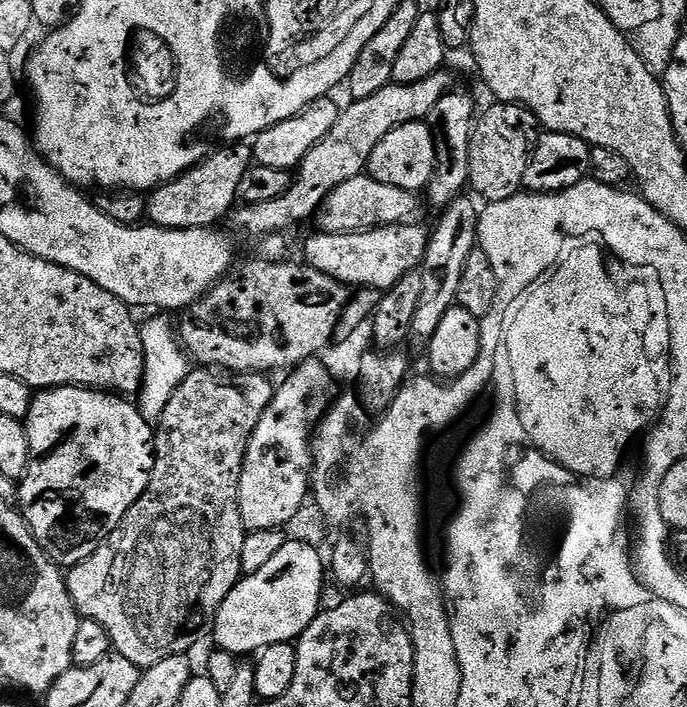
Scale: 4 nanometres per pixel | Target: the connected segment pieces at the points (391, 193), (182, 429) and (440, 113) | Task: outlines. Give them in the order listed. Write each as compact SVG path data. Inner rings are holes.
M361 174L342 182L333 192L328 194L323 204L315 213L317 229L320 232L369 232L371 228L385 228L391 224L403 224L411 221L416 212L417 197L406 190L398 190L398 186L386 186L386 182L378 182L373 176Z
M207 366L199 370L189 371L188 376L174 390L174 398L166 402L166 410L162 418L158 421L156 433L156 461L154 470L150 474L148 489L145 490L126 510L122 522L114 531L109 534L103 546L94 550L90 558L86 558L80 564L75 564L73 568L67 569L66 579L68 581L68 592L72 595L72 600L76 604L76 611L85 620L93 620L102 625L110 634L112 647L122 658L134 662L137 668L143 670L162 662L171 656L182 656L191 653L191 648L199 642L200 636L204 636L213 631L216 612L222 606L222 602L234 590L234 586L242 579L240 563L242 562L242 546L246 529L242 522L242 510L240 509L240 479L244 469L244 459L250 438L262 418L262 414L268 409L274 395L274 384L271 384L267 375L259 372L237 372L235 374L227 370L213 370Z
M449 90L430 110L427 123L432 129L432 136L436 139L436 165L432 181L428 183L426 197L436 210L443 210L465 191L468 184L468 167L470 166L470 142L476 108L472 105L472 96L468 92Z

